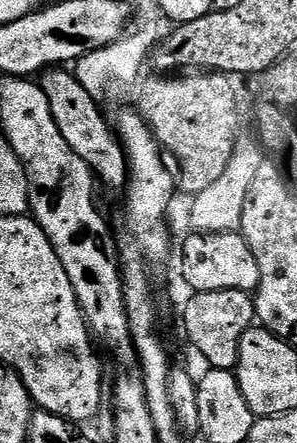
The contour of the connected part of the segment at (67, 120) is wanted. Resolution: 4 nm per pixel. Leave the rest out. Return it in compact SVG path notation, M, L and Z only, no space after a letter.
M69 69L46 70L40 76L39 85L47 97L47 105L51 105L51 117L55 117L60 142L71 145L71 149L75 149L75 153L87 161L100 186L102 183L105 187L124 188L130 180L129 161L125 158L125 150L114 128L113 131L109 128L109 123L101 112L102 104L83 89L74 72Z

